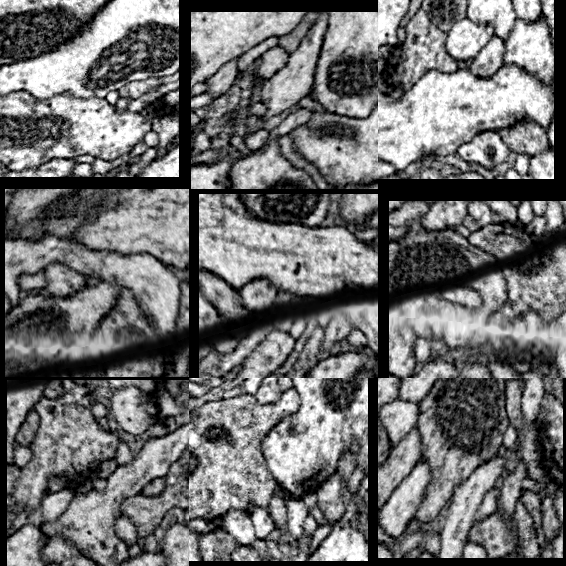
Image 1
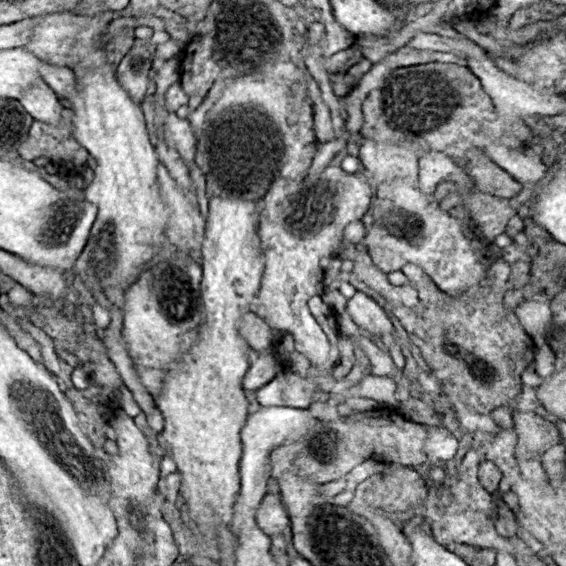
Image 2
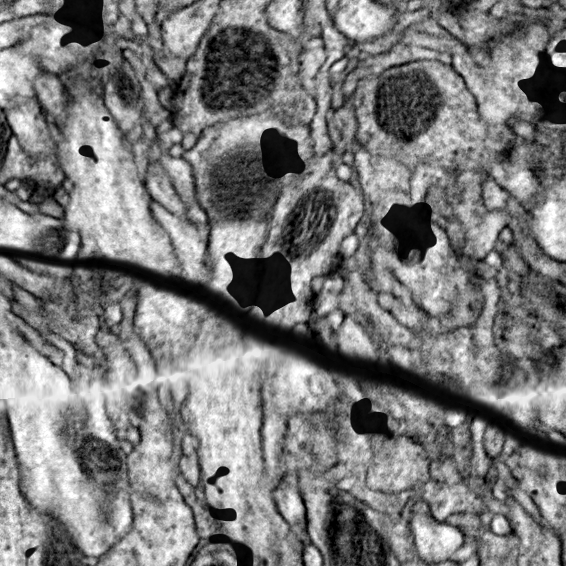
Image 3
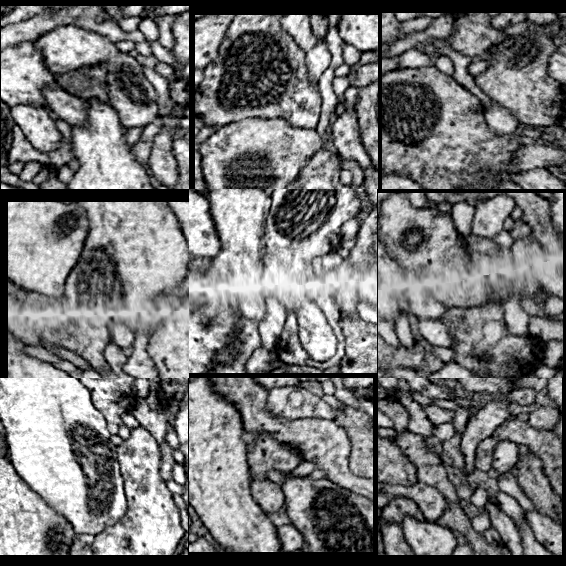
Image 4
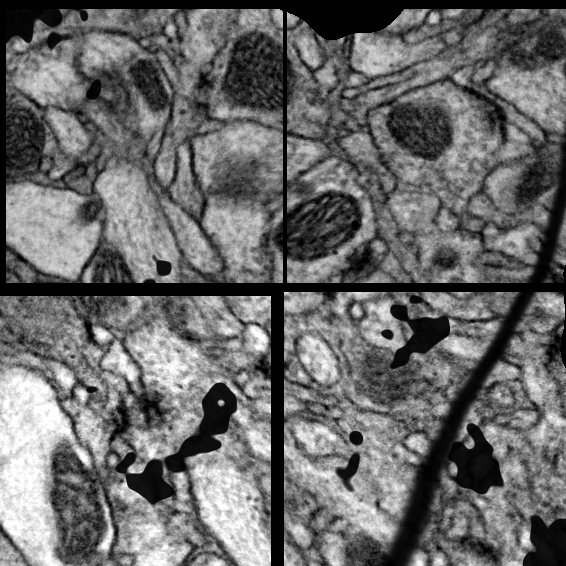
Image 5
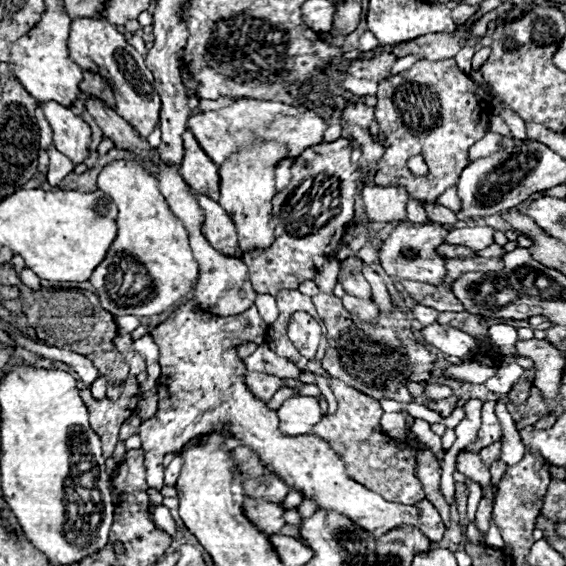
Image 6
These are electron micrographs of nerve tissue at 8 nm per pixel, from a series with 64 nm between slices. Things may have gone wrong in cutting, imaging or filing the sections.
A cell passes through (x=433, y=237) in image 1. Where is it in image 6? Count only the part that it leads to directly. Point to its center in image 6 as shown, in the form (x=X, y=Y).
(x=221, y=133)

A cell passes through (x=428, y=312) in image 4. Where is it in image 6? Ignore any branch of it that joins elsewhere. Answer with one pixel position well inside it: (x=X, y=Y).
(x=426, y=315)

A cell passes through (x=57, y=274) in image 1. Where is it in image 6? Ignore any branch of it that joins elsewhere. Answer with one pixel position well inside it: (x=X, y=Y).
(x=268, y=516)

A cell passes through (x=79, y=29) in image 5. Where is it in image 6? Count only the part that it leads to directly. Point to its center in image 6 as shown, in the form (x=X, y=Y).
(x=86, y=0)

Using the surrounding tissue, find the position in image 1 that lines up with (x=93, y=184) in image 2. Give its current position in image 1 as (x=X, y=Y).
(x=378, y=93)

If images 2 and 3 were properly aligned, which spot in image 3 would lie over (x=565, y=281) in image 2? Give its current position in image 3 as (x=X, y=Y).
(x=556, y=301)

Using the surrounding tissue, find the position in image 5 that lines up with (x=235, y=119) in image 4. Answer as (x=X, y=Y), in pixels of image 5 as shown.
(x=233, y=116)

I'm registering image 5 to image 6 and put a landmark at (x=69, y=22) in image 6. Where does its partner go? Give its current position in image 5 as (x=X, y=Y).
(x=83, y=38)

